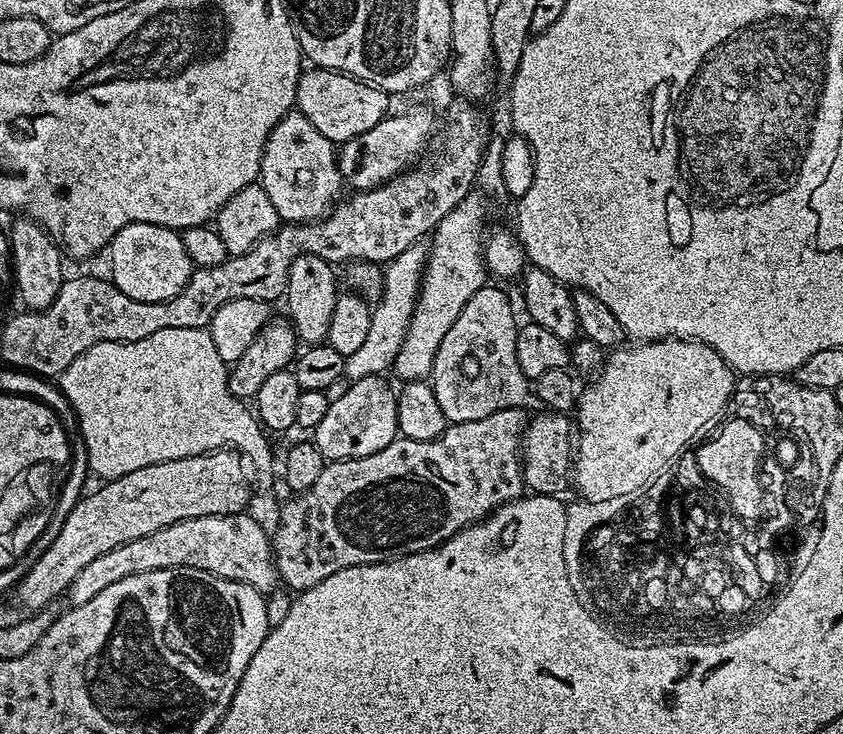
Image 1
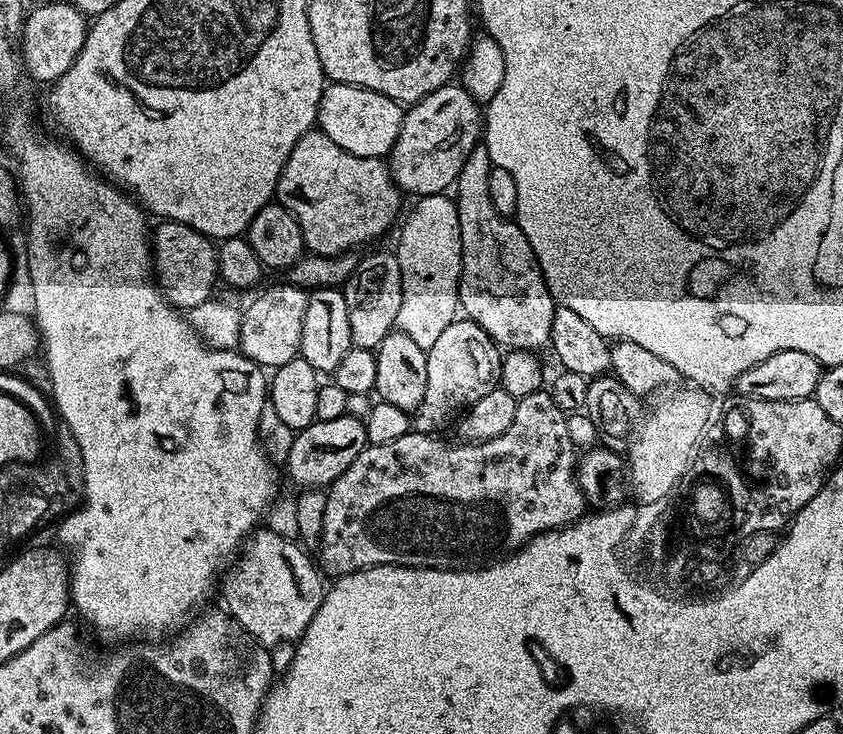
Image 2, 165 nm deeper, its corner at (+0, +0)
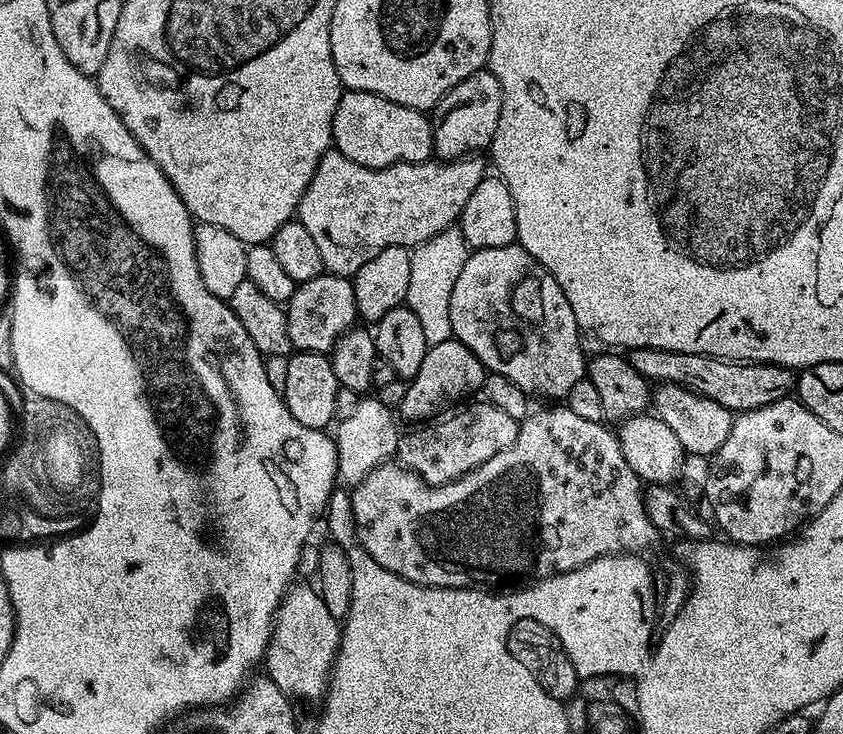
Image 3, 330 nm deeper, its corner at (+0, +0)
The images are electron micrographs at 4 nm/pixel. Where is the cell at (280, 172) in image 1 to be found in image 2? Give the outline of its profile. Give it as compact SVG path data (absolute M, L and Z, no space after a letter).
M319 130L307 132L290 150L286 166L276 183L275 199L293 215L301 227L307 251L313 256L343 256L351 253L359 244L376 240L392 223L397 223L402 193L392 180L388 165L379 156L359 156L342 150L331 138Z

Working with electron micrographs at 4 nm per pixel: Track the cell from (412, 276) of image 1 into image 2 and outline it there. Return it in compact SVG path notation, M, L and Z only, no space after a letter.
M451 195L421 196L415 201L412 213L403 217L400 241L394 245L398 266L402 270L402 306L398 306L396 328L409 338L414 338L417 346L428 349L458 319L460 302L460 271L462 270L462 238L458 226L456 201Z

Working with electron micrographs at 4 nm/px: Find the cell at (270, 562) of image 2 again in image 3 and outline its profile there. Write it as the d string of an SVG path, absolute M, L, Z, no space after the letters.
M296 582L288 589L276 611L276 619L272 621L272 637L268 643L268 652L262 661L268 679L285 692L289 698L300 700L316 700L327 693L328 681L336 662L336 651L340 649L341 621L332 617L326 610L326 602L322 602L319 591L308 582Z

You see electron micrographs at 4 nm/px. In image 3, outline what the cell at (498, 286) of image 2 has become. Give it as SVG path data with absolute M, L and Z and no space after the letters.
M518 242L469 251L466 266L462 266L458 282L454 282L454 294L450 294L450 326L453 337L461 340L488 372L510 378L529 398L541 396L544 402L563 401L570 386L585 379L586 355L580 345L582 329L574 318L574 310L566 302L562 286Z

